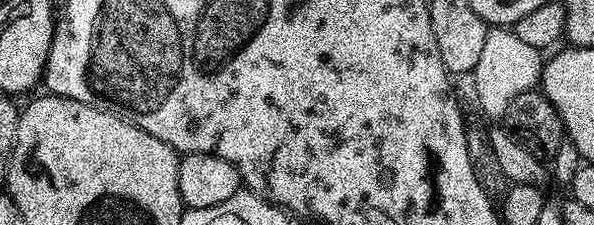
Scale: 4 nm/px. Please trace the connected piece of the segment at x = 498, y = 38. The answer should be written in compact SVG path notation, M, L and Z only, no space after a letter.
M490 28L487 43L483 43L483 56L471 74L473 89L477 92L477 101L482 111L489 117L504 118L511 99L515 99L515 95L523 95L540 82L542 68L542 50L521 42L512 28Z

